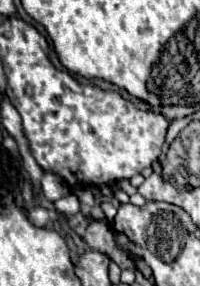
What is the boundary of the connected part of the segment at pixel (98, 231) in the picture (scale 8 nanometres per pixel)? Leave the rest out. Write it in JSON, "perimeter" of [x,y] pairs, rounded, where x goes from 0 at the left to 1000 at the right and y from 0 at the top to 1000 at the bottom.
{"perimeter":[[[465,766],[445,773],[435,787],[435,808],[425,808],[425,829],[435,857],[465,871],[465,878],[505,878],[525,885],[545,906],[565,906],[605,941],[635,941],[635,934],[665,934],[665,906],[605,878],[575,843],[565,843],[565,815],[545,815],[545,780],[525,766]]]}

